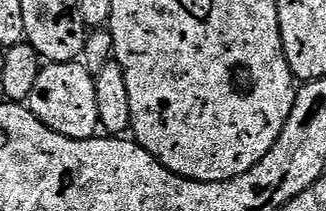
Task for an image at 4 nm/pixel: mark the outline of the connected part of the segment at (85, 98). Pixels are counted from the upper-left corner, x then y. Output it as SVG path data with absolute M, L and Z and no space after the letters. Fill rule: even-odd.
M79 60L45 64L26 105L43 125L75 141L89 141L101 128L96 78Z

